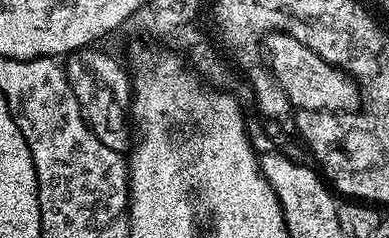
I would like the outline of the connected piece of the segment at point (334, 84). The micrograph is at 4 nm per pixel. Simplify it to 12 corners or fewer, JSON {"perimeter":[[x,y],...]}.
{"perimeter":[[293,36],[263,53],[292,107],[352,112],[363,91]]}

